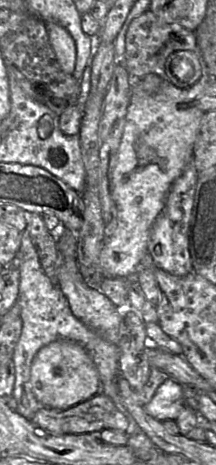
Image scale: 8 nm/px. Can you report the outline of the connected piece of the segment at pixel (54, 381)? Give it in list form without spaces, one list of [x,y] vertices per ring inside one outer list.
[[[56,340],[36,353],[30,369],[30,384],[36,399],[43,406],[55,409],[72,407],[101,392],[93,358],[80,344],[70,340]]]

